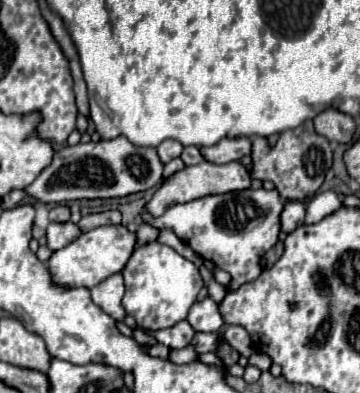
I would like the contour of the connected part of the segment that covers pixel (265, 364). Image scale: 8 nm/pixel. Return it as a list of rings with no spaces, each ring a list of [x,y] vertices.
[[[255,352],[255,354],[251,354],[251,358],[249,358],[249,366],[255,366],[255,368],[259,368],[261,372],[265,372],[265,370],[271,368],[271,358],[269,358],[267,354],[263,354],[263,352]]]

